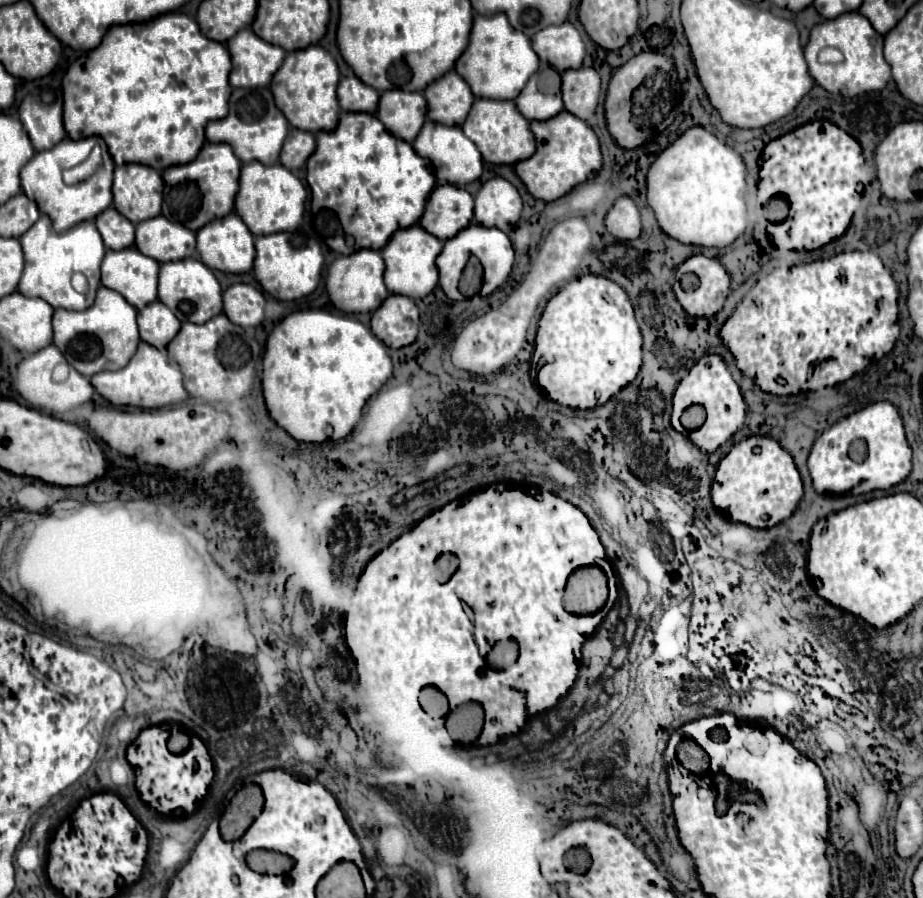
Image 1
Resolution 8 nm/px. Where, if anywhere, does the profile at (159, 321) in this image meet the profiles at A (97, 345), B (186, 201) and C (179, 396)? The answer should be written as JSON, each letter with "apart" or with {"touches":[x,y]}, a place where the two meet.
{"A":{"touches":[137,326]},"B":"apart","C":{"touches":[153,345]}}

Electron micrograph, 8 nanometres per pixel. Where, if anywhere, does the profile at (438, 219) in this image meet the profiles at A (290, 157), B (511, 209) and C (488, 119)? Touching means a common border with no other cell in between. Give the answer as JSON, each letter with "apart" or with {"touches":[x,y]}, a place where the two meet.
{"A":"apart","B":{"touches":[473,209]},"C":"apart"}

